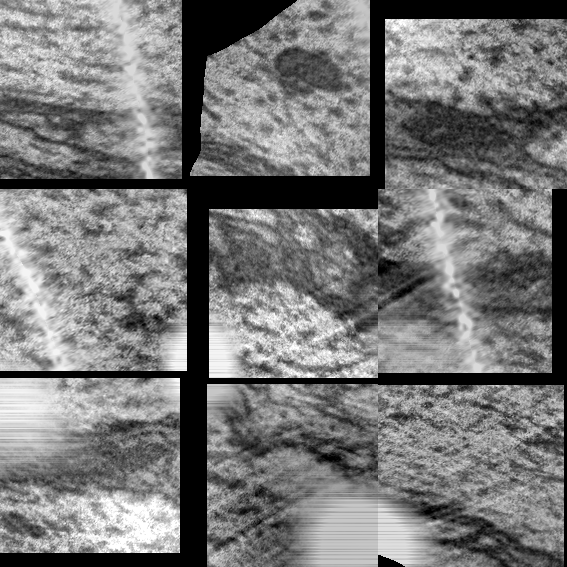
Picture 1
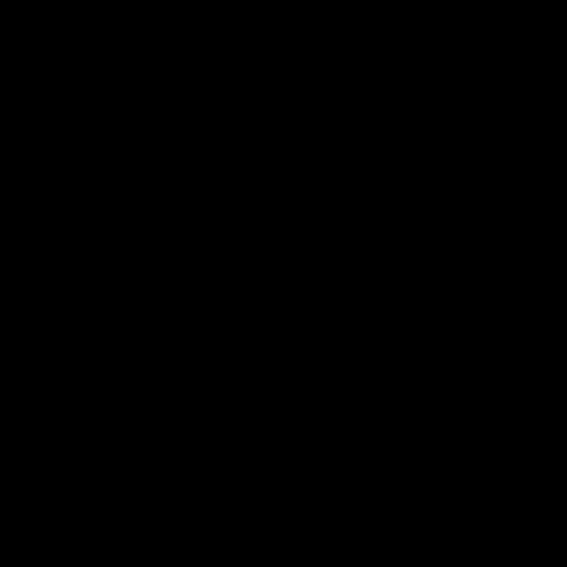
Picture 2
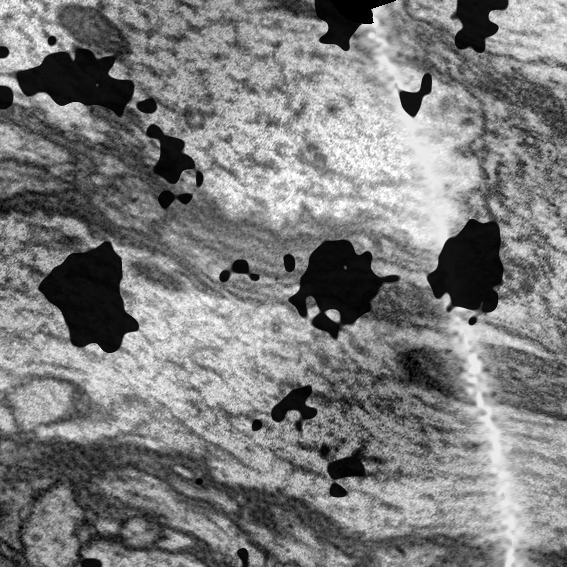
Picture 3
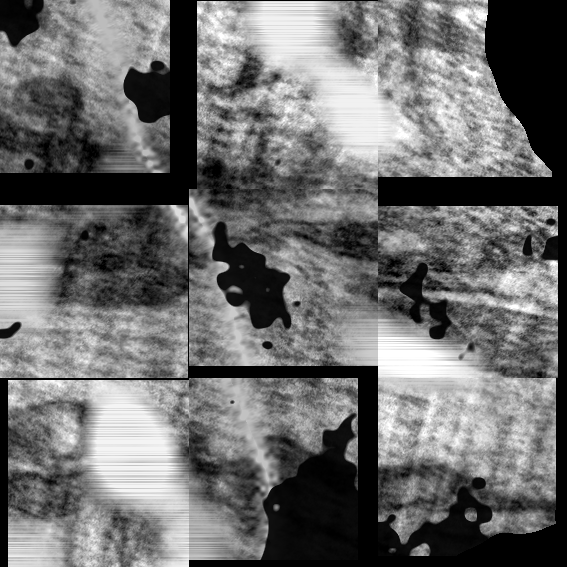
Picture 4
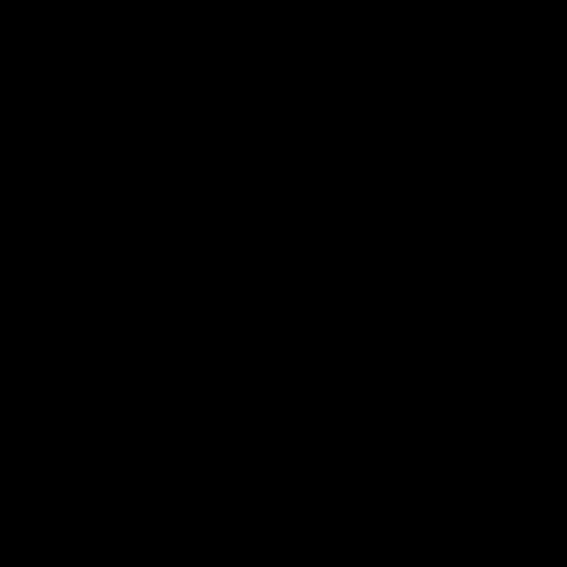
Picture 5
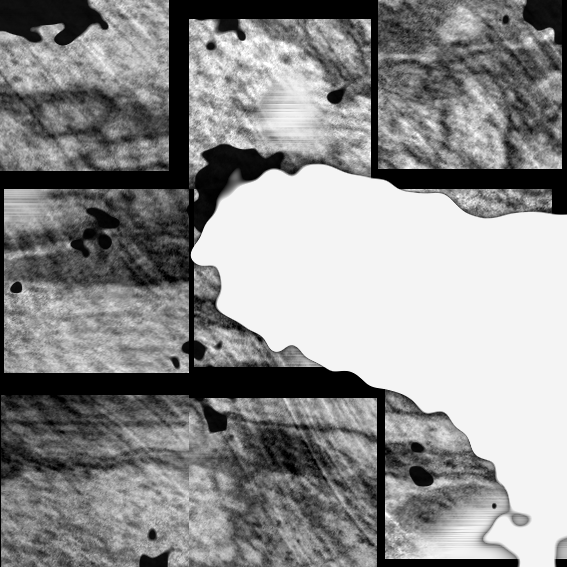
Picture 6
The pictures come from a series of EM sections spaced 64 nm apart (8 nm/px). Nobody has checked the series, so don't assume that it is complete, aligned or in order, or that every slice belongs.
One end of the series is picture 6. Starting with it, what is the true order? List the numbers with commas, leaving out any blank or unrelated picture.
6, 4, 3, 1

